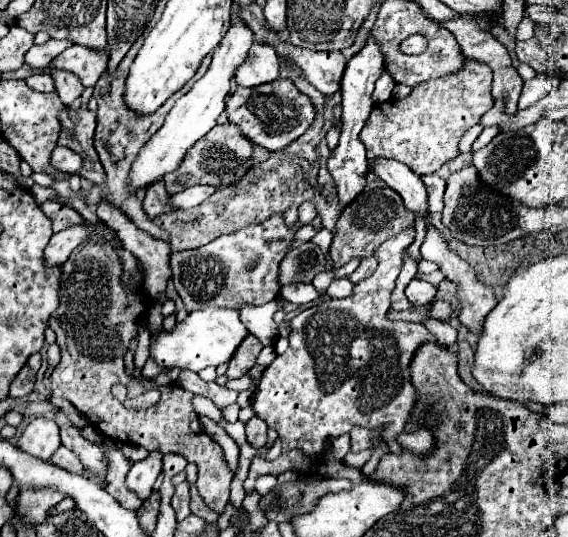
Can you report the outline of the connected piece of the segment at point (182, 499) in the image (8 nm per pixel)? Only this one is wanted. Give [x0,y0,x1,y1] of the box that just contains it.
[172,481,191,519]

